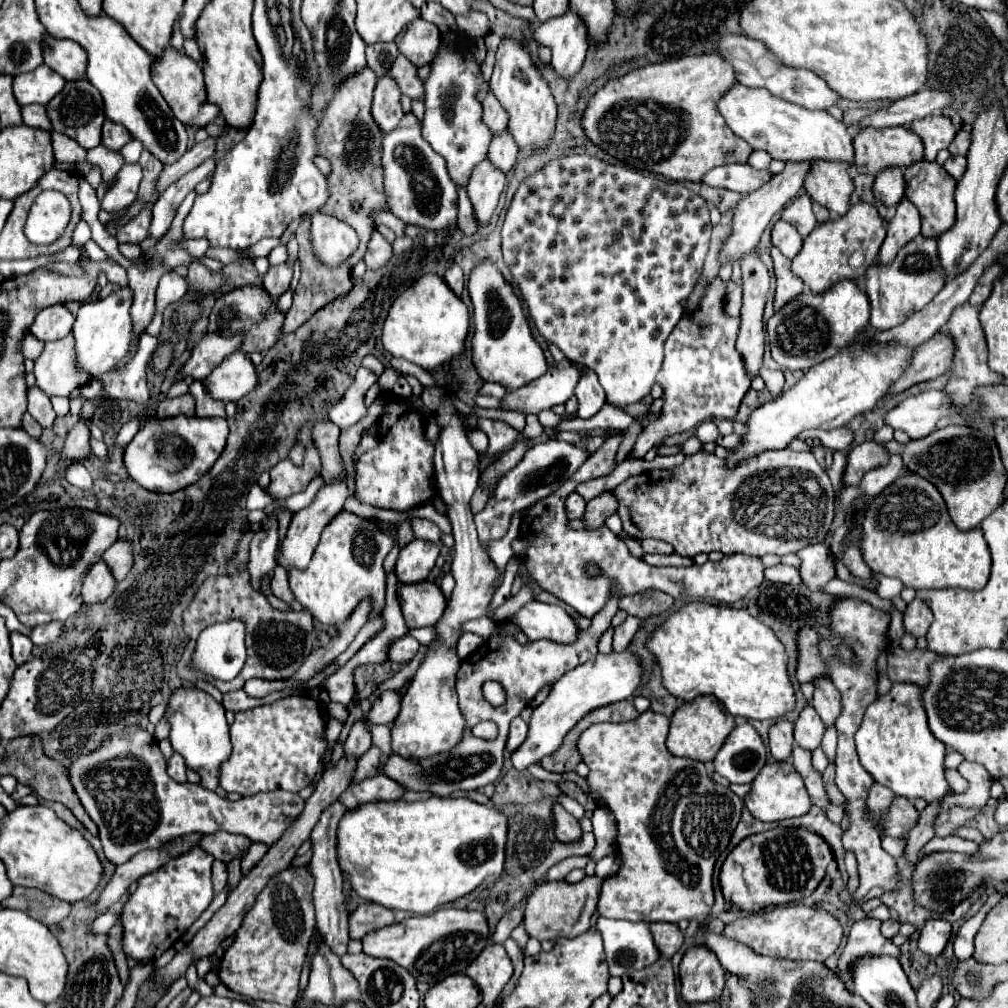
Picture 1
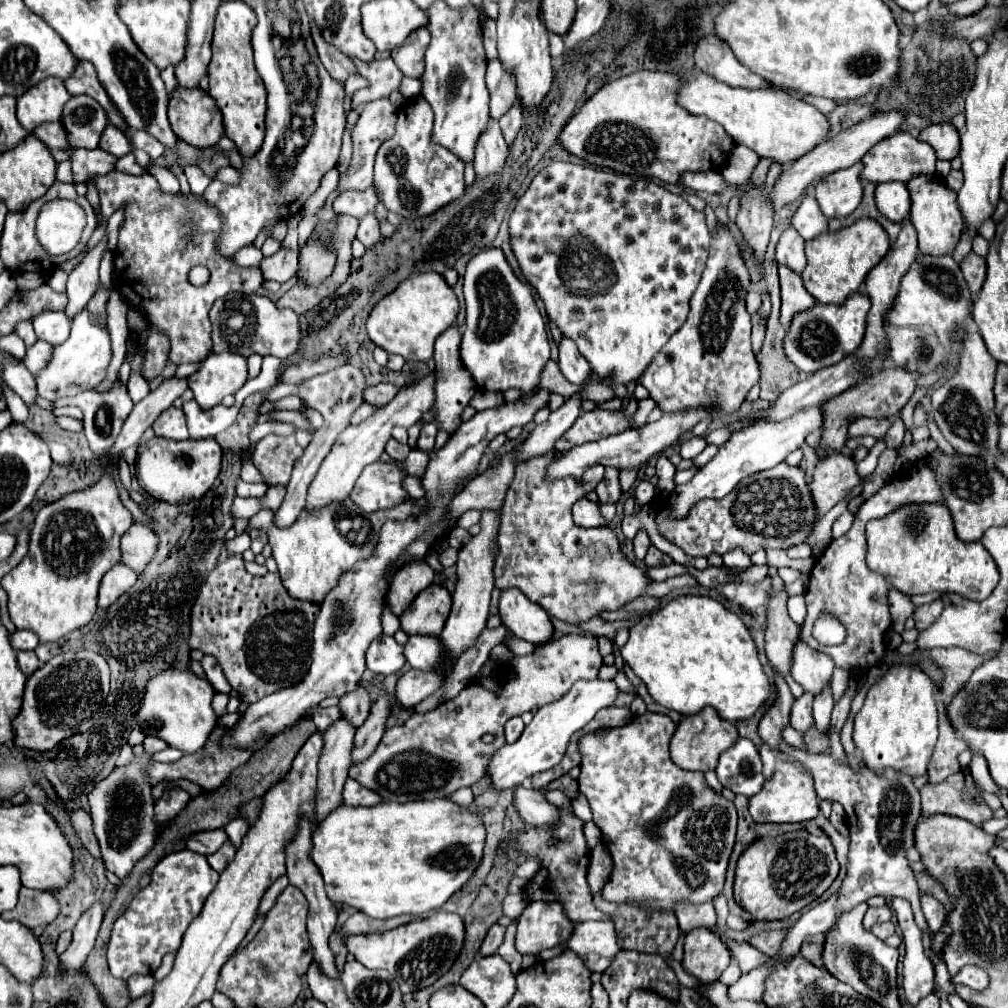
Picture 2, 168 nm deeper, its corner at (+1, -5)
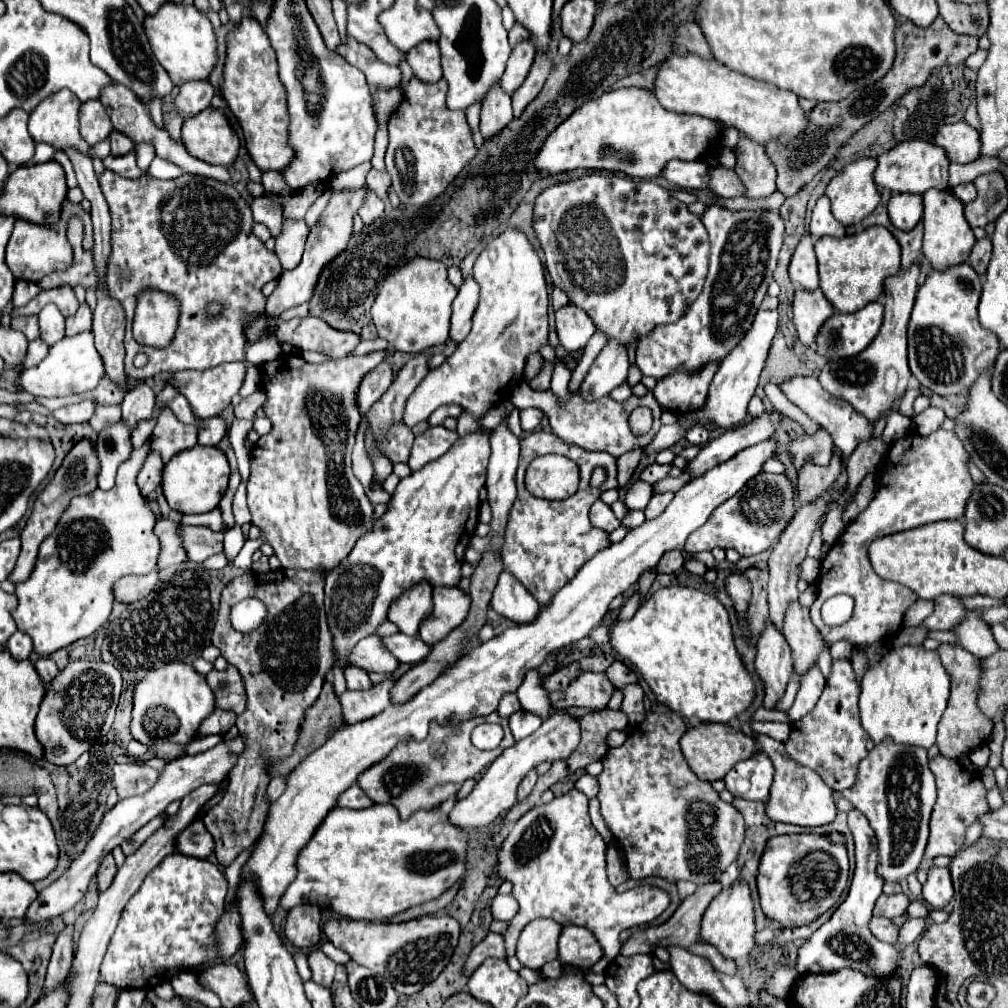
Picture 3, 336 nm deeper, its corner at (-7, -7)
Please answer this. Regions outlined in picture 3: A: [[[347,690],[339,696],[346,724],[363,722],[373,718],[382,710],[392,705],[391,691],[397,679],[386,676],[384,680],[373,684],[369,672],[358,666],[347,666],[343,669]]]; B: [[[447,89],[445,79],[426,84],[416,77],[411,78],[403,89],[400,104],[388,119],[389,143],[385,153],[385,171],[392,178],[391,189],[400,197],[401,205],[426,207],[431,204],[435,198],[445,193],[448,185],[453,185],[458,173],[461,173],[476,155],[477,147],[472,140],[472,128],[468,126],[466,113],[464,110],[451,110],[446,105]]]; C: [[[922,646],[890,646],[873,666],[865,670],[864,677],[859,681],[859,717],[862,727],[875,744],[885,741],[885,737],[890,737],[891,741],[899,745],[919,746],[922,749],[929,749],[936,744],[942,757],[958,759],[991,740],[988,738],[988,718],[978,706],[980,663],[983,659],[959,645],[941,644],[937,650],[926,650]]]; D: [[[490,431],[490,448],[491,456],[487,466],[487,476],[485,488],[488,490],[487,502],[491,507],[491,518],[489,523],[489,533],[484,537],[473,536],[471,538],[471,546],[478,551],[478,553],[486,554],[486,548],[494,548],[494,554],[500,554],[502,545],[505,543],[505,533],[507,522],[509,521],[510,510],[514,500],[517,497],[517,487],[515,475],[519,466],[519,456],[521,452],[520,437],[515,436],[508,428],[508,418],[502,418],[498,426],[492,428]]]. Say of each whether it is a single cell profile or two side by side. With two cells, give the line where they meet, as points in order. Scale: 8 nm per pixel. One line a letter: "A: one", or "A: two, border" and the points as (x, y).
A: two, border (372, 683), (366, 689), (347, 690)
B: one
C: two, border (937, 650), (939, 660), (948, 674), (950, 689), (946, 706), (936, 726), (935, 743)
D: one

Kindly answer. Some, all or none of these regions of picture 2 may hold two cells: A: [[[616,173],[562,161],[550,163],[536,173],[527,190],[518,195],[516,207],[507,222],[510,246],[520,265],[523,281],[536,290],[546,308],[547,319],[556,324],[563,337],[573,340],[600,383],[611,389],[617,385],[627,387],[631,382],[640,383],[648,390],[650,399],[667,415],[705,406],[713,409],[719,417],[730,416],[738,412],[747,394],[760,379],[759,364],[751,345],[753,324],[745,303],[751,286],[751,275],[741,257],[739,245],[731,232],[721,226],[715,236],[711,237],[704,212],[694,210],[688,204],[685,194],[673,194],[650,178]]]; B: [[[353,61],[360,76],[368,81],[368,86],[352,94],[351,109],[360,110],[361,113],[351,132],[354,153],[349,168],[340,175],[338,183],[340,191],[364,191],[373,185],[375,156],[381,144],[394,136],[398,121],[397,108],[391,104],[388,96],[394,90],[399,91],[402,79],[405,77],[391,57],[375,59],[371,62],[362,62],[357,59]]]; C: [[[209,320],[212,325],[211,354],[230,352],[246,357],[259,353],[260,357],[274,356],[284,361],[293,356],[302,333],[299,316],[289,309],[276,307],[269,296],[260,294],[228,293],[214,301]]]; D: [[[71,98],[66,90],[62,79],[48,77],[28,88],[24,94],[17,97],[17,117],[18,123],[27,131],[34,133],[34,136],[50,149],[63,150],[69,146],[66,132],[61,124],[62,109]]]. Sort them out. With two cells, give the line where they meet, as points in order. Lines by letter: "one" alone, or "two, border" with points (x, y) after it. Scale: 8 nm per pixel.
A: two, border (711, 237), (708, 255), (690, 296), (685, 320), (650, 361), (638, 382)
B: two, border (387, 97), (373, 99), (360, 110)
C: one
D: two, border (60, 121), (41, 122), (32, 131)

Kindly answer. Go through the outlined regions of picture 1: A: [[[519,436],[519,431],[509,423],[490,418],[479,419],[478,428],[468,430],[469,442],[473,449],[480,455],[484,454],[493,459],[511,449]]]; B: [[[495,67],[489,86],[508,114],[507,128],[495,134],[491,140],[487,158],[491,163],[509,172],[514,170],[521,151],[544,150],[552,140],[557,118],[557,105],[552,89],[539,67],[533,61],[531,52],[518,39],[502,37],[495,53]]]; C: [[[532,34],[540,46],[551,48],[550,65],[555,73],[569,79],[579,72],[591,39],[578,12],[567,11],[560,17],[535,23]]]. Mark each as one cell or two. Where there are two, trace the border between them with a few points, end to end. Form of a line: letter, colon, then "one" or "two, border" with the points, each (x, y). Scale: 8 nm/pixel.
A: two, border (477, 428), (480, 428), (488, 437), (488, 445), (484, 453)
B: two, border (507, 127), (514, 139), (521, 150)
C: one

